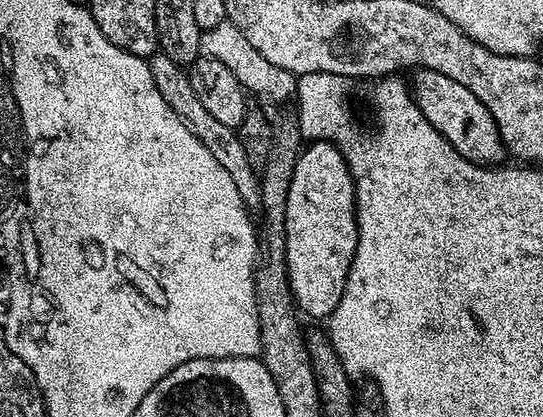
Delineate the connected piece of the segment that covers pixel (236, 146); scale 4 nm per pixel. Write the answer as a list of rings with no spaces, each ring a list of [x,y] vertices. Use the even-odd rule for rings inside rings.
[[[161,51],[150,57],[149,63],[153,82],[157,82],[157,90],[161,90],[161,98],[165,98],[173,114],[177,114],[185,121],[189,130],[193,130],[193,134],[201,142],[201,146],[205,146],[205,150],[209,150],[209,154],[213,154],[218,164],[229,173],[229,178],[233,178],[237,186],[237,194],[241,194],[241,202],[245,202],[247,209],[258,209],[261,202],[260,173],[256,165],[249,162],[249,156],[245,154],[245,146],[241,146],[238,131],[224,126],[217,118],[213,118],[213,114],[209,114],[209,110],[205,110],[204,104],[198,100],[197,93],[193,91],[193,82],[189,82],[188,69],[184,65],[173,62],[173,58],[169,58]]]

